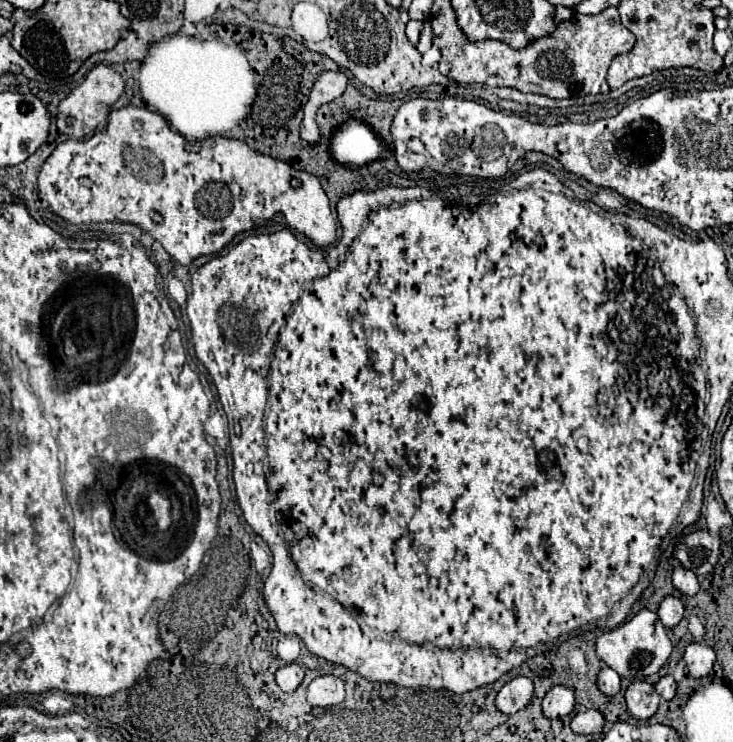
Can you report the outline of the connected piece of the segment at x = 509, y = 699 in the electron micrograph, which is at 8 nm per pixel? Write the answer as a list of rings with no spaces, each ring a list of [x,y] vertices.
[[[516,676],[508,684],[504,684],[502,690],[498,692],[498,696],[496,696],[496,708],[502,714],[512,716],[512,714],[522,710],[530,702],[532,692],[534,692],[532,680],[526,678],[526,676]]]

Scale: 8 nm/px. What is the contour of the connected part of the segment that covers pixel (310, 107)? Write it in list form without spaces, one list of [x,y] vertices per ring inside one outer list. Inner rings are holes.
[[[324,72],[310,94],[308,104],[304,106],[304,118],[314,118],[314,112],[318,110],[320,104],[326,104],[338,96],[342,96],[342,92],[346,90],[348,78],[344,72]]]

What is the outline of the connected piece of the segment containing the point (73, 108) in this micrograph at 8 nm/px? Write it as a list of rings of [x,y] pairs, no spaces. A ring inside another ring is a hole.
[[[104,64],[94,66],[88,72],[88,76],[84,78],[84,82],[80,86],[76,86],[58,104],[58,114],[56,114],[58,132],[66,134],[66,136],[72,136],[72,138],[78,138],[78,140],[90,138],[106,122],[112,104],[120,98],[122,92],[124,92],[124,80],[122,80],[122,76],[116,70],[112,70],[110,66],[104,66]]]

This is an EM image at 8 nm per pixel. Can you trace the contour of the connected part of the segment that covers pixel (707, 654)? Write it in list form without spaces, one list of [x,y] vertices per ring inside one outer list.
[[[692,642],[692,644],[686,646],[684,662],[686,662],[686,666],[688,666],[690,676],[702,678],[702,676],[708,676],[708,674],[710,674],[712,666],[714,666],[714,662],[716,662],[716,652],[714,652],[710,646]]]

